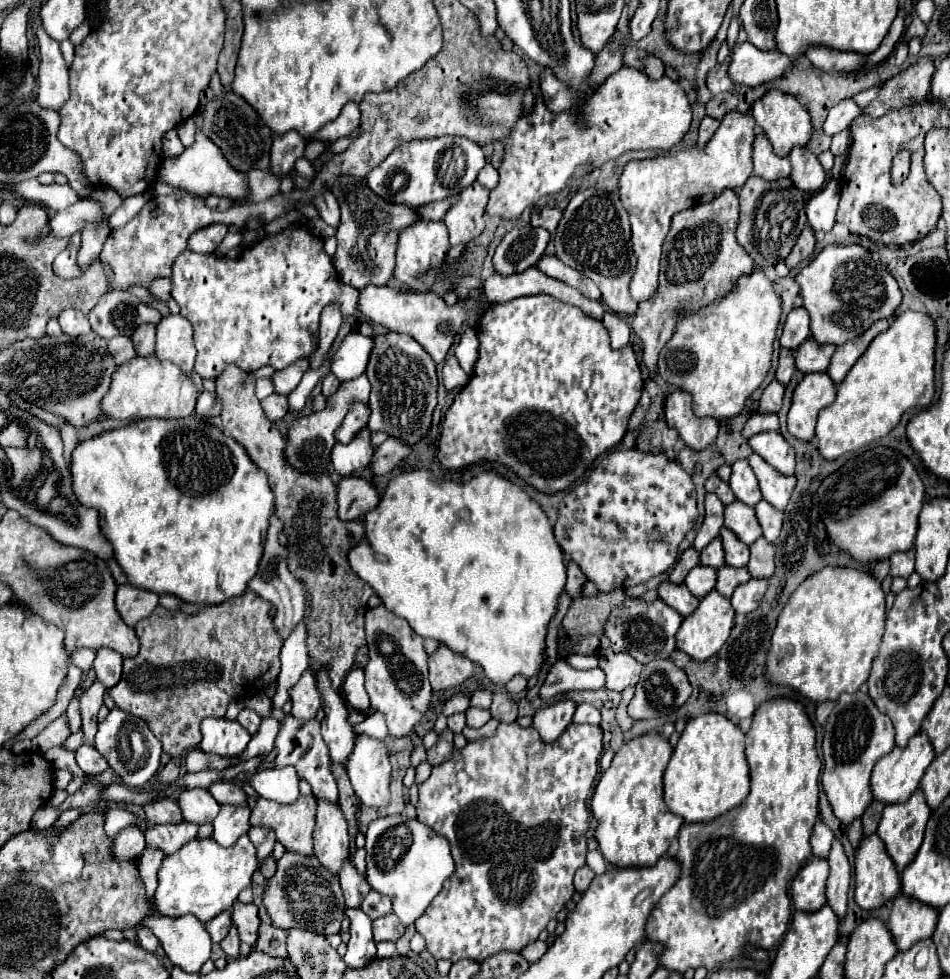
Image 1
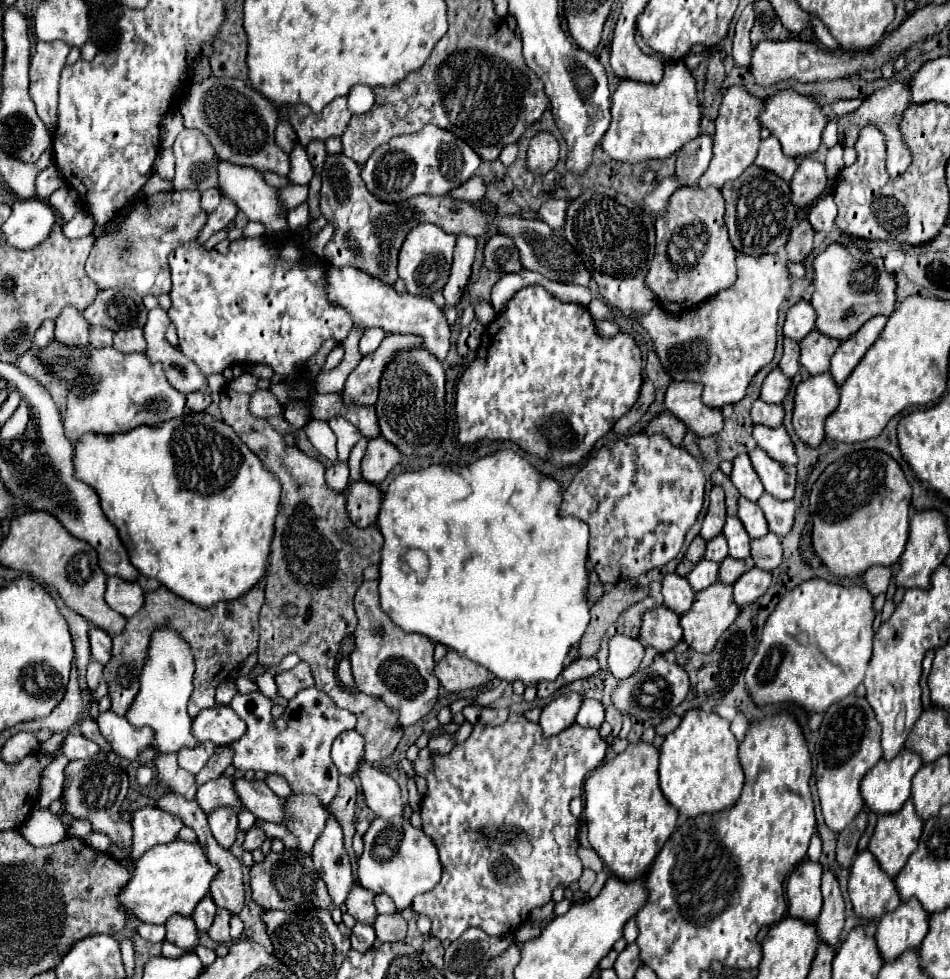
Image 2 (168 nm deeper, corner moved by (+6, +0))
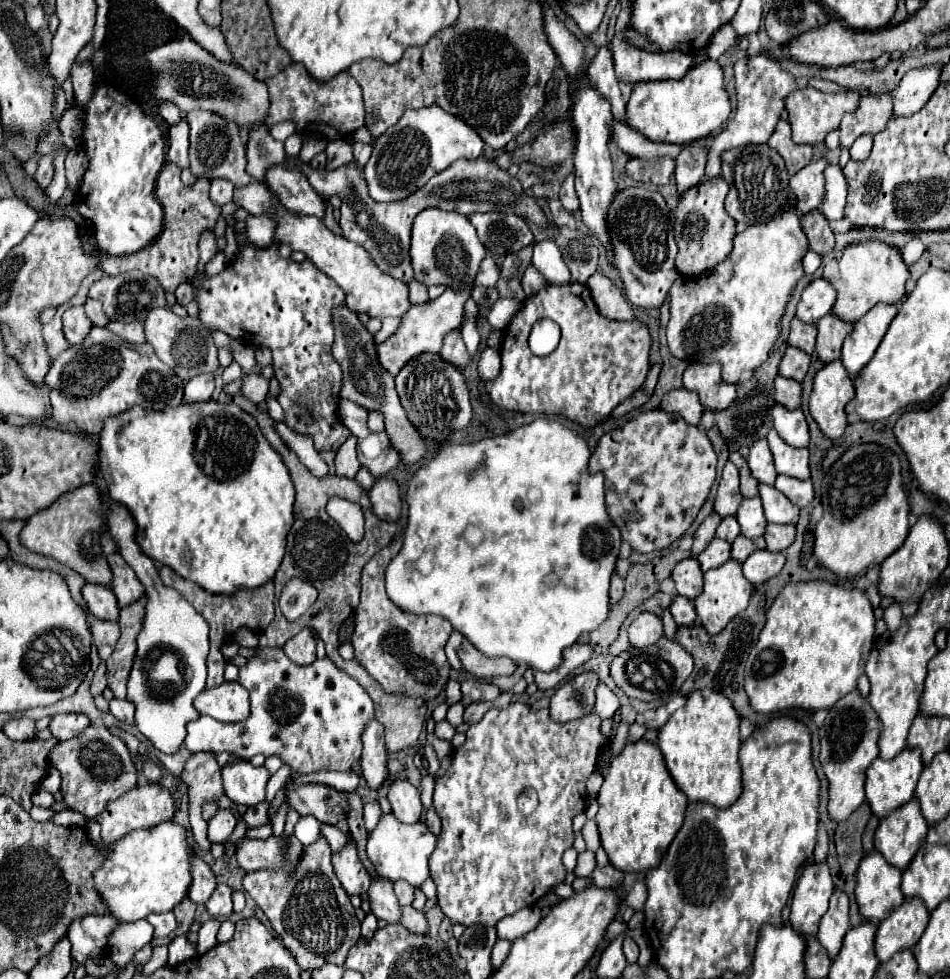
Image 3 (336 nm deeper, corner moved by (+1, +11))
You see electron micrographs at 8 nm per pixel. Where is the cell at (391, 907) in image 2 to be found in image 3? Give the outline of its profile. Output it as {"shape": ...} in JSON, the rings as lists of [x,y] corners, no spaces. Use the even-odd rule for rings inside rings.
{"shape":[[[397,881],[397,883],[393,883],[393,891],[395,891],[395,895],[397,895],[401,907],[411,905],[411,901],[413,901],[413,887],[411,887],[409,883]]]}

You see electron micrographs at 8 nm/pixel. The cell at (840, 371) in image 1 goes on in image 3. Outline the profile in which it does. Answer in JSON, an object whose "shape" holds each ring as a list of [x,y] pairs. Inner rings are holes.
{"shape":[[[879,303],[853,325],[853,331],[845,337],[841,351],[841,361],[851,377],[869,363],[895,315],[897,305]]]}

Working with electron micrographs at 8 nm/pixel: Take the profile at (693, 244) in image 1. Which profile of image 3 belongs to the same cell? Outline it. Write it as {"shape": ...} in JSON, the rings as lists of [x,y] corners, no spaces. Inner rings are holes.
{"shape":[[[723,177],[707,179],[696,186],[697,191],[687,189],[679,195],[677,209],[673,211],[673,227],[675,227],[675,241],[677,241],[677,257],[675,267],[685,279],[693,279],[703,275],[705,271],[713,269],[713,265],[719,265],[729,257],[733,251],[733,237],[737,235],[735,221],[729,217],[729,213],[723,207],[723,201],[727,197],[727,183]]]}

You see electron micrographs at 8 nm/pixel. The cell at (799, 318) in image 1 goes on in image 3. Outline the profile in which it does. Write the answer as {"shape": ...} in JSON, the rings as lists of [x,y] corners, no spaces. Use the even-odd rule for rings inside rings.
{"shape":[[[825,279],[811,281],[797,305],[797,319],[803,323],[817,323],[821,317],[825,317],[835,303],[835,289]]]}

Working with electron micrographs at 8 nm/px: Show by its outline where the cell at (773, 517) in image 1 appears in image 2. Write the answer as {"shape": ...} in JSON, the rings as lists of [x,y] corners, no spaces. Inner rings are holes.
{"shape":[[[764,492],[758,500],[760,508],[766,514],[770,532],[778,536],[786,536],[794,526],[794,514],[796,514],[796,502],[794,500],[778,500],[772,494]]]}

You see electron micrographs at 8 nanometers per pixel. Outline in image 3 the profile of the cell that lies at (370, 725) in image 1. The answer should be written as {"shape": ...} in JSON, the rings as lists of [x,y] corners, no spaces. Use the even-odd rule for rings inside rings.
{"shape":[[[259,649],[259,655],[249,657],[247,665],[239,669],[239,675],[251,677],[251,691],[255,691],[255,695],[251,695],[251,715],[241,723],[221,723],[211,717],[199,717],[189,723],[185,747],[191,753],[227,751],[245,761],[259,753],[265,757],[279,755],[295,773],[301,775],[317,771],[351,771],[359,761],[359,735],[363,725],[373,719],[373,701],[353,677],[337,669],[329,659],[317,659],[307,667],[299,667],[285,657],[283,649]]]}

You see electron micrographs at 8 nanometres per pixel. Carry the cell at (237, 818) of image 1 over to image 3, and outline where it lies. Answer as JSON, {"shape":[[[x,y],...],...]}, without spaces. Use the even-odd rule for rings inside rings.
{"shape":[[[219,809],[215,813],[215,817],[209,821],[209,841],[211,843],[225,843],[229,839],[229,835],[233,833],[237,825],[237,819],[233,817],[233,813],[229,809]]]}

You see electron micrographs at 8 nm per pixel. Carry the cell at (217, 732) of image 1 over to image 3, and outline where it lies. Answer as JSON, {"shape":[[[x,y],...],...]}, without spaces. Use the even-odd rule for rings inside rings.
{"shape":[[[237,681],[223,683],[201,691],[195,699],[195,709],[199,715],[209,715],[225,723],[245,721],[249,717],[249,695]]]}

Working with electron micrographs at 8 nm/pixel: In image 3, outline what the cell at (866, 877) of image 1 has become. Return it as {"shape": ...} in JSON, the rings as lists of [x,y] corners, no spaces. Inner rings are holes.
{"shape":[[[877,851],[861,859],[855,877],[857,905],[869,921],[883,921],[905,899],[901,893],[901,871],[889,865]]]}

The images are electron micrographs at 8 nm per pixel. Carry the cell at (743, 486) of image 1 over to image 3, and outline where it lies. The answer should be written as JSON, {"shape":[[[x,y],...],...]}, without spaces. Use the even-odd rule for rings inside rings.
{"shape":[[[765,439],[753,443],[753,447],[749,449],[749,455],[747,455],[747,465],[751,469],[751,475],[759,483],[773,485],[773,481],[777,477],[777,471],[773,467],[773,457],[771,457],[771,451],[769,451]]]}

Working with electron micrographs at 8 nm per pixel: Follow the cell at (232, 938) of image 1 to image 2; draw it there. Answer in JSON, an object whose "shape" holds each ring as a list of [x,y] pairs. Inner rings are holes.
{"shape":[[[218,908],[216,918],[214,918],[212,926],[208,928],[208,936],[210,936],[212,940],[220,942],[220,944],[230,942],[230,934],[228,934],[230,926],[228,926],[228,922],[230,922],[230,914],[228,914],[228,910],[226,910],[226,908]]]}

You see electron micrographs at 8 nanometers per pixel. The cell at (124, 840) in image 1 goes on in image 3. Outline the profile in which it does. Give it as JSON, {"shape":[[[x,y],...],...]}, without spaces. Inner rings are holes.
{"shape":[[[94,821],[86,824],[87,835],[99,849],[105,849],[107,861],[97,873],[93,873],[95,889],[109,905],[111,915],[119,921],[139,921],[149,913],[173,911],[189,895],[191,885],[191,859],[195,855],[193,845],[187,839],[187,831],[173,821],[159,823],[151,829],[133,831],[121,841],[109,845],[100,835],[100,825]]]}

